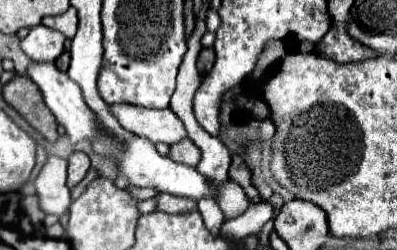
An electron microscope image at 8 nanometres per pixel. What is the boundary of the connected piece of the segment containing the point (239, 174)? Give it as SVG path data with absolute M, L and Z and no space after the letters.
M233 155L231 167L229 167L229 179L231 179L231 181L237 181L237 183L243 183L243 185L245 185L245 193L249 193L249 197L253 197L253 203L255 203L255 201L261 201L259 193L257 193L255 187L251 185L251 173L249 173L249 169L247 169L245 163L241 161L241 157L237 157L237 155Z

